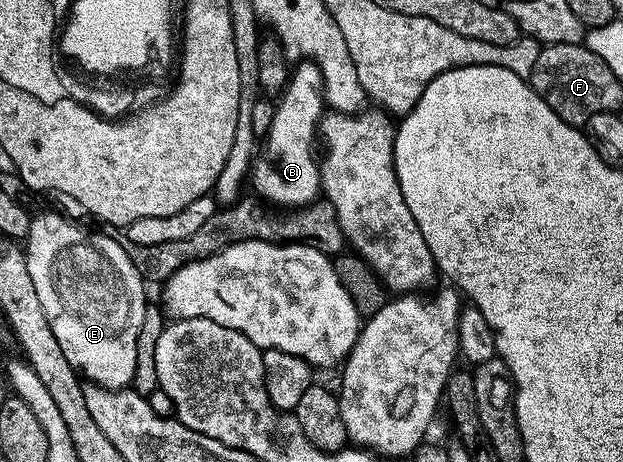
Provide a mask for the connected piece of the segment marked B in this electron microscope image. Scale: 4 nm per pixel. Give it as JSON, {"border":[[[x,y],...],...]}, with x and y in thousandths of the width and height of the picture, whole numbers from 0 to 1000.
{"border":[[[483,130],[464,162],[464,182],[457,188],[443,223],[440,260],[432,281],[424,284],[422,305],[416,316],[416,331],[404,346],[404,361],[398,374],[398,392],[414,420],[421,439],[456,450],[482,450],[510,435],[515,420],[515,355],[512,348],[512,275],[518,240],[525,223],[518,210],[515,149],[501,130]]]}

